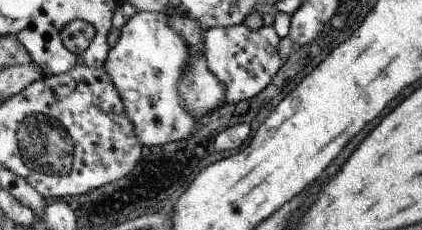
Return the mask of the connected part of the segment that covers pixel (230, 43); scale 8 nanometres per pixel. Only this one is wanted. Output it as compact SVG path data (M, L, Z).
M243 23L231 27L208 28L204 32L204 52L213 75L228 87L229 104L251 99L253 95L273 87L273 79L281 75L285 59L281 59L281 43L285 43L273 25L262 25L259 29L250 29Z

